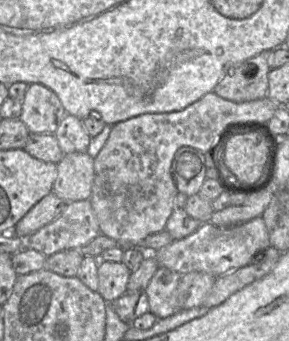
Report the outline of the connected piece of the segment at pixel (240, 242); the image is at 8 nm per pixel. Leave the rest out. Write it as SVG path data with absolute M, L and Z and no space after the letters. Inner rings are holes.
M260 216L245 223L228 227L217 227L210 222L203 223L191 235L174 240L156 252L147 254L152 254L160 267L168 268L181 275L202 272L219 277L250 264L269 246L269 233L262 216Z

